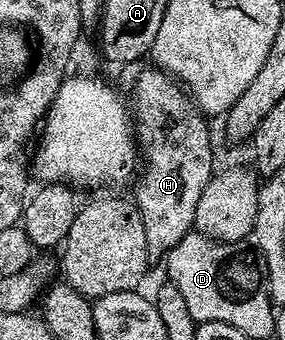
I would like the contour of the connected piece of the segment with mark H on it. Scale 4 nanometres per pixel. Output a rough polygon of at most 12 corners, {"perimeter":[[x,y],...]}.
{"perimeter":[[163,68],[134,80],[147,257],[192,231],[207,117]]}

